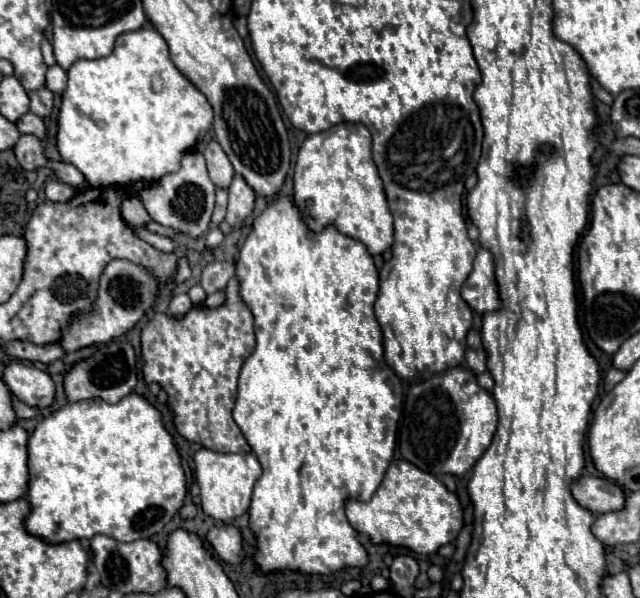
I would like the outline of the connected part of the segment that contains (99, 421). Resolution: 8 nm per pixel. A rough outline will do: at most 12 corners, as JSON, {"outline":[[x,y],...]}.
{"outline":[[131,392],[29,436],[29,534],[151,538],[187,486]]}

